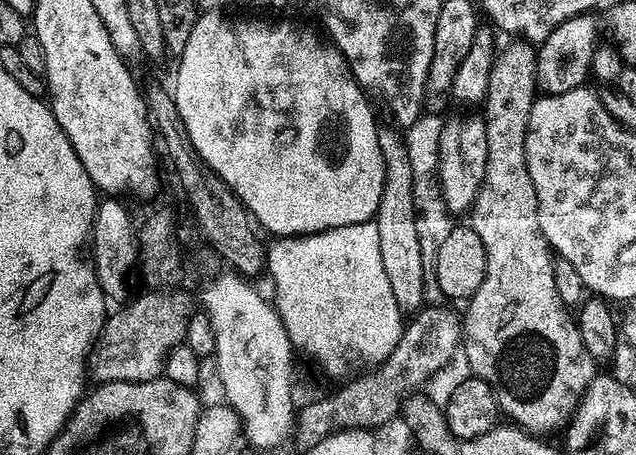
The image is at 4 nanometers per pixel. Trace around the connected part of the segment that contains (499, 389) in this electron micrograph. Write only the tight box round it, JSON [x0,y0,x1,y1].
[461,37,597,437]

